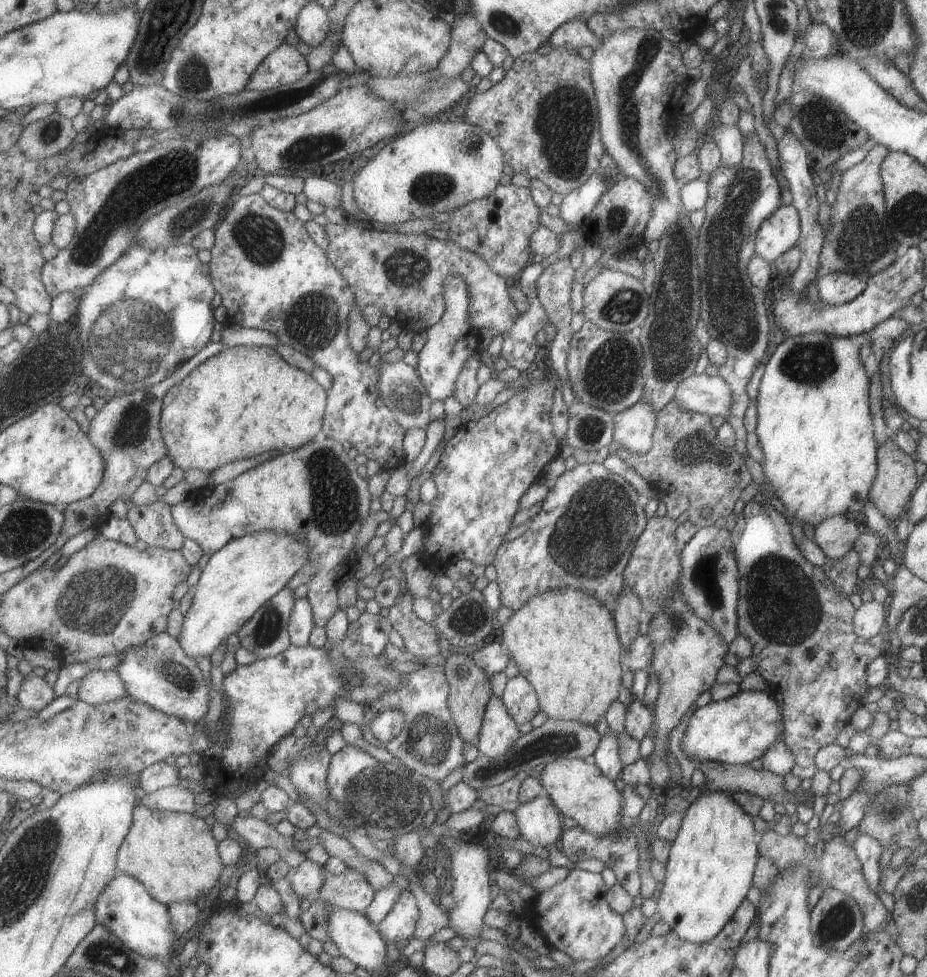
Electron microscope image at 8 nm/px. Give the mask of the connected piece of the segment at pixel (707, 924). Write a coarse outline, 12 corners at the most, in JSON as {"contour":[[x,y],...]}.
{"contour":[[702,788],[670,842],[656,910],[711,940],[752,885],[752,816]]}

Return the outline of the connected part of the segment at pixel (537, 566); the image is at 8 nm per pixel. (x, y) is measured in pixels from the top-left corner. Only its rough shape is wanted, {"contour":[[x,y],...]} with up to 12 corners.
{"contour":[[601,463],[553,482],[493,566],[515,613],[555,589],[614,614],[649,520]]}

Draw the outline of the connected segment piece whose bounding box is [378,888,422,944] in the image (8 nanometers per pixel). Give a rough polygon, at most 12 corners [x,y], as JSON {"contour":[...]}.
{"contour":[[409,888],[378,928],[386,942],[415,937],[422,916]]}

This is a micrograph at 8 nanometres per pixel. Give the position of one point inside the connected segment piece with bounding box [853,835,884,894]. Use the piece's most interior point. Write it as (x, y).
(868, 850)

